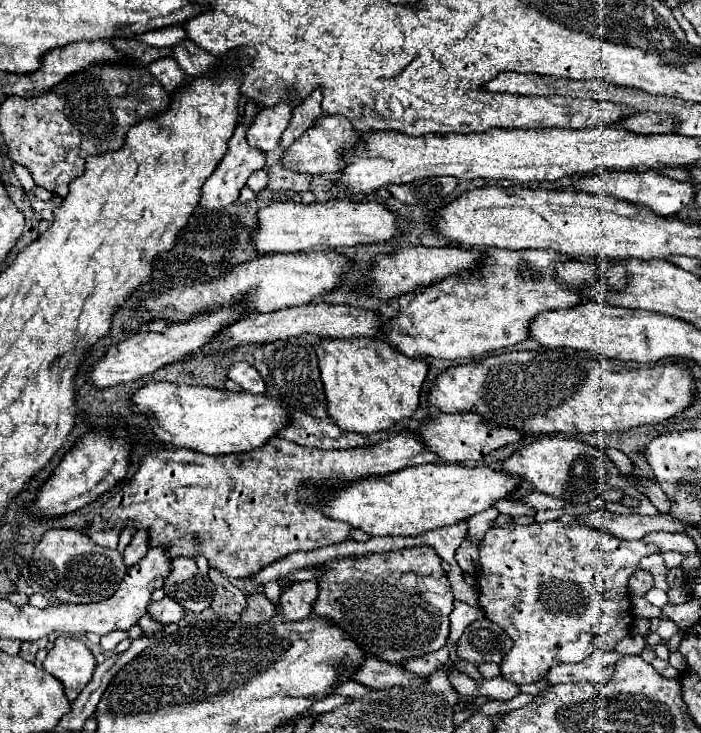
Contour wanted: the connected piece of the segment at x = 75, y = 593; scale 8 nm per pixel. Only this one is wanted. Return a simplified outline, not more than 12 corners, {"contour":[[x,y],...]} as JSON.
{"contour":[[77,530],[43,534],[29,574],[67,604],[107,600],[127,566]]}

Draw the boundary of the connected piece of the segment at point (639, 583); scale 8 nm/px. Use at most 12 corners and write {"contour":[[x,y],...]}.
{"contour":[[637,570],[629,580],[633,596],[653,588],[651,572]]}

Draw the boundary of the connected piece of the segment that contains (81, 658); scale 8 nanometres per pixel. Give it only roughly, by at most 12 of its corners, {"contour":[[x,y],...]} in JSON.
{"contour":[[57,636],[43,668],[75,700],[97,662],[85,642]]}

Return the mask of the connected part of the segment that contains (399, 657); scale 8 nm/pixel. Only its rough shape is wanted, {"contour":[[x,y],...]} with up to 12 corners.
{"contour":[[433,548],[327,562],[313,614],[401,664],[447,644]]}

